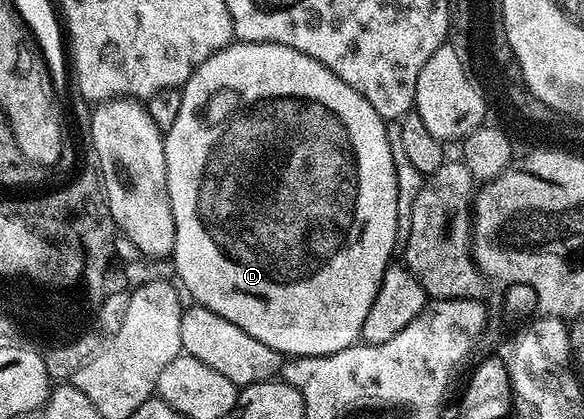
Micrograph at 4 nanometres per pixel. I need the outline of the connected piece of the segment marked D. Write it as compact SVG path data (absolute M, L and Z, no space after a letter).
M233 43L220 49L202 67L190 75L190 79L182 86L182 107L178 110L178 119L174 119L174 127L170 127L164 133L164 154L166 155L166 183L168 184L168 194L170 195L170 207L174 211L174 227L176 228L176 242L174 251L170 258L171 264L176 264L176 273L180 276L179 284L188 288L191 300L198 305L205 305L210 311L214 311L222 319L230 319L230 323L238 323L246 335L254 335L254 339L262 339L266 347L274 347L282 355L289 358L294 357L328 357L332 353L337 353L343 349L349 349L351 345L357 344L361 340L360 332L362 323L366 323L366 315L370 315L370 303L374 303L374 295L378 295L378 287L382 283L382 275L388 270L390 262L393 260L392 252L398 249L396 244L396 228L398 227L398 179L395 178L394 159L391 158L390 143L387 142L387 127L384 118L354 91L338 75L330 72L325 65L310 59L310 55L302 55L285 45L269 45L267 43Z

